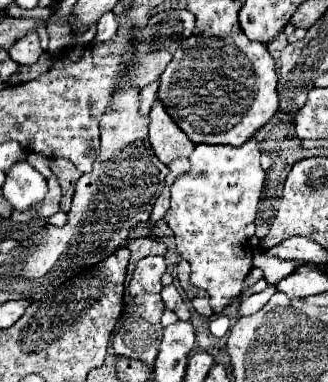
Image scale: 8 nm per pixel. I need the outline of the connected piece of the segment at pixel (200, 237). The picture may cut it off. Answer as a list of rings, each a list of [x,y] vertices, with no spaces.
[[[255,138],[239,148],[197,144],[189,158],[189,174],[179,176],[171,186],[167,226],[175,234],[177,252],[191,264],[191,284],[211,296],[209,302],[215,314],[221,314],[241,294],[243,280],[253,268],[245,226],[255,220],[263,194],[265,170],[259,164],[259,156]]]

